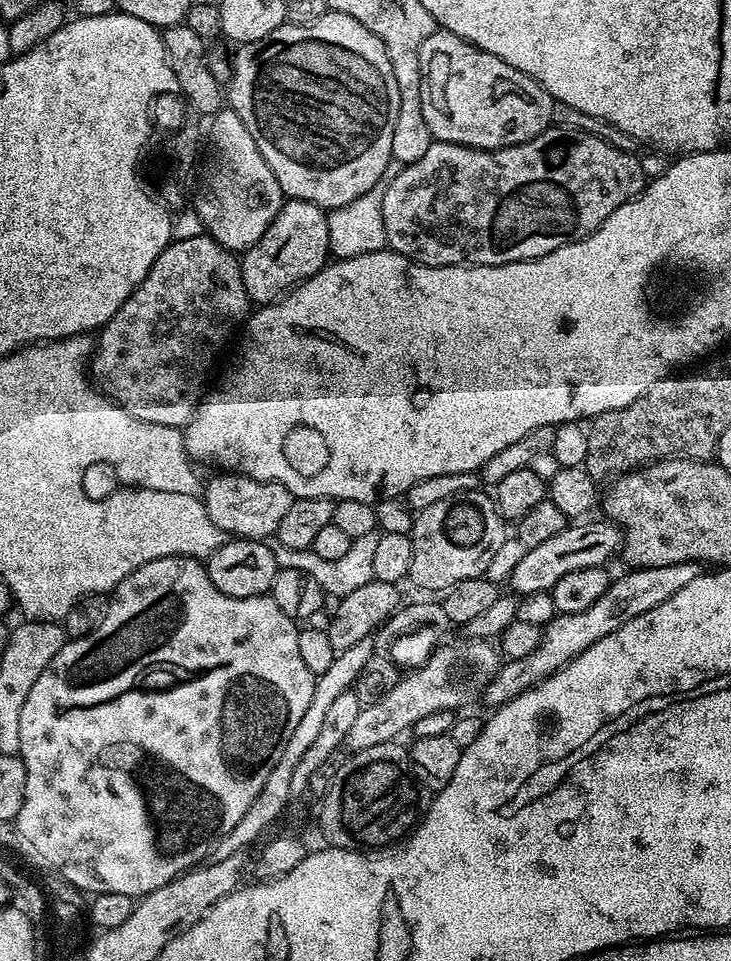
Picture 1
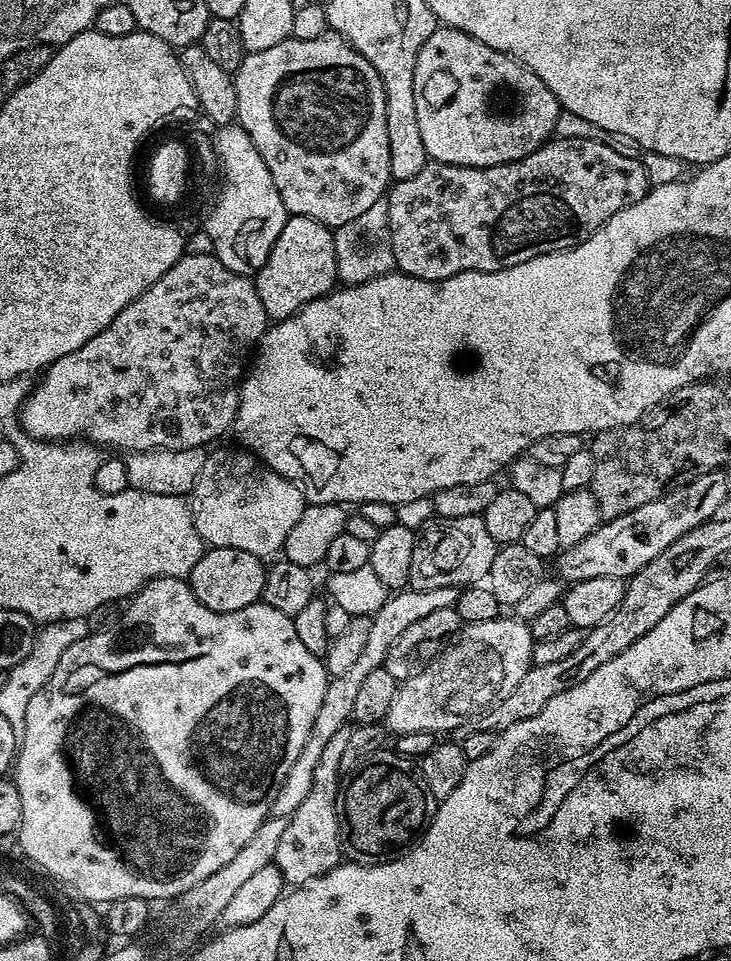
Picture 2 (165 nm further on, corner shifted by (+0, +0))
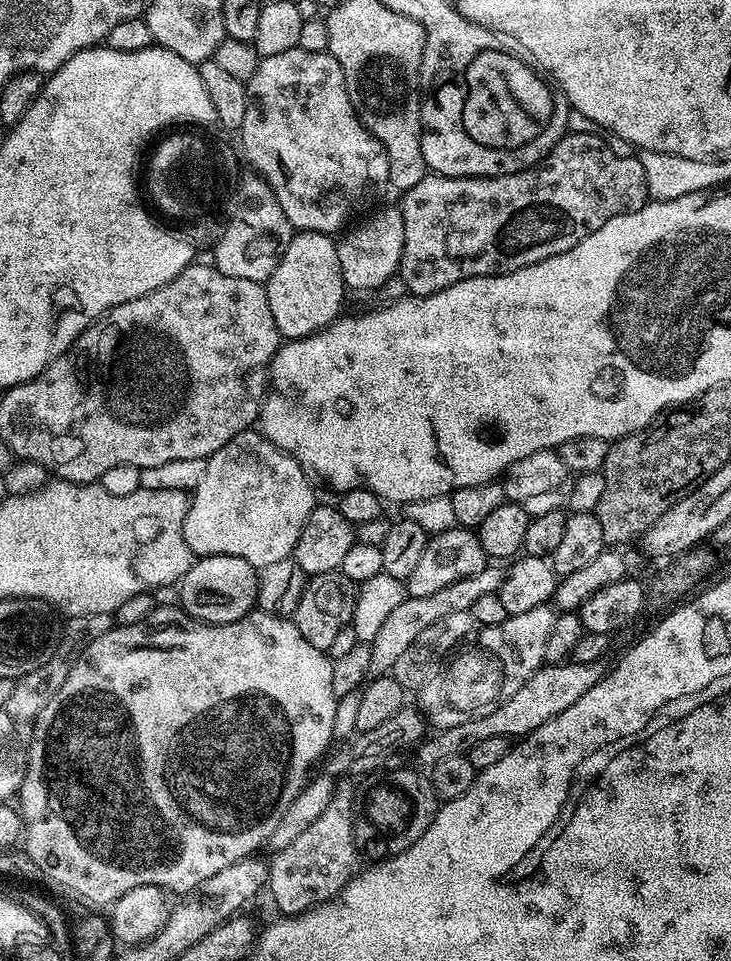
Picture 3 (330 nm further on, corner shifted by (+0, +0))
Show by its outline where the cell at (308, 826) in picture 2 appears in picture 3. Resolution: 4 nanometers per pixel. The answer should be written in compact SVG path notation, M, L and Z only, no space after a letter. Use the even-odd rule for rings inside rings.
M341 779L336 785L334 798L330 800L330 806L303 834L298 834L290 846L279 849L276 857L270 860L268 867L267 895L272 895L276 908L281 917L300 916L311 908L316 908L328 900L334 899L342 889L357 875L360 864L360 852L356 849L356 816L358 820L358 808L352 805L352 784L348 780Z

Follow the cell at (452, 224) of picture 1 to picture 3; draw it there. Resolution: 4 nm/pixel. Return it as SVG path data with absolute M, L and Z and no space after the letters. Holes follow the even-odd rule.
M568 132L535 168L505 176L429 174L418 186L410 186L399 199L405 245L398 277L406 282L411 295L429 296L466 278L513 272L562 254L578 246L582 238L594 234L610 218L638 210L648 200L648 191L642 162L635 155L614 154L607 139L596 132Z

